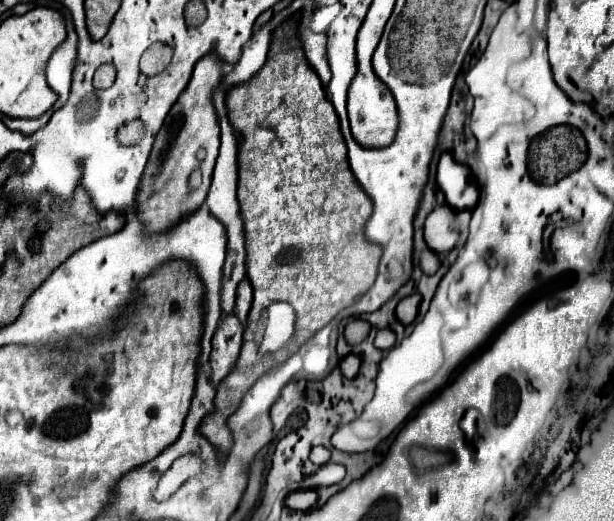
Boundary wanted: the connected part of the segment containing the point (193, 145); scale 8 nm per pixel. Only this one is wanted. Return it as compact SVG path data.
M207 53L197 61L187 89L171 107L155 139L137 195L141 219L149 233L171 229L175 221L193 213L207 197L213 163L219 151L219 121L213 107L213 93L223 79L223 65L225 63L215 53Z

